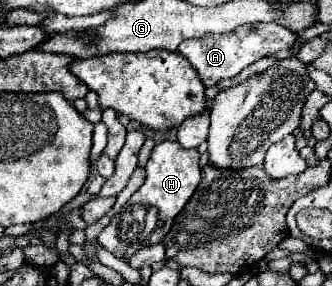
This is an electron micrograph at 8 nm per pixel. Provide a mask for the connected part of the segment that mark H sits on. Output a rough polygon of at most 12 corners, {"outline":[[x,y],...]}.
{"outline":[[162,142],[98,244],[122,260],[164,240],[200,184],[200,152]]}

